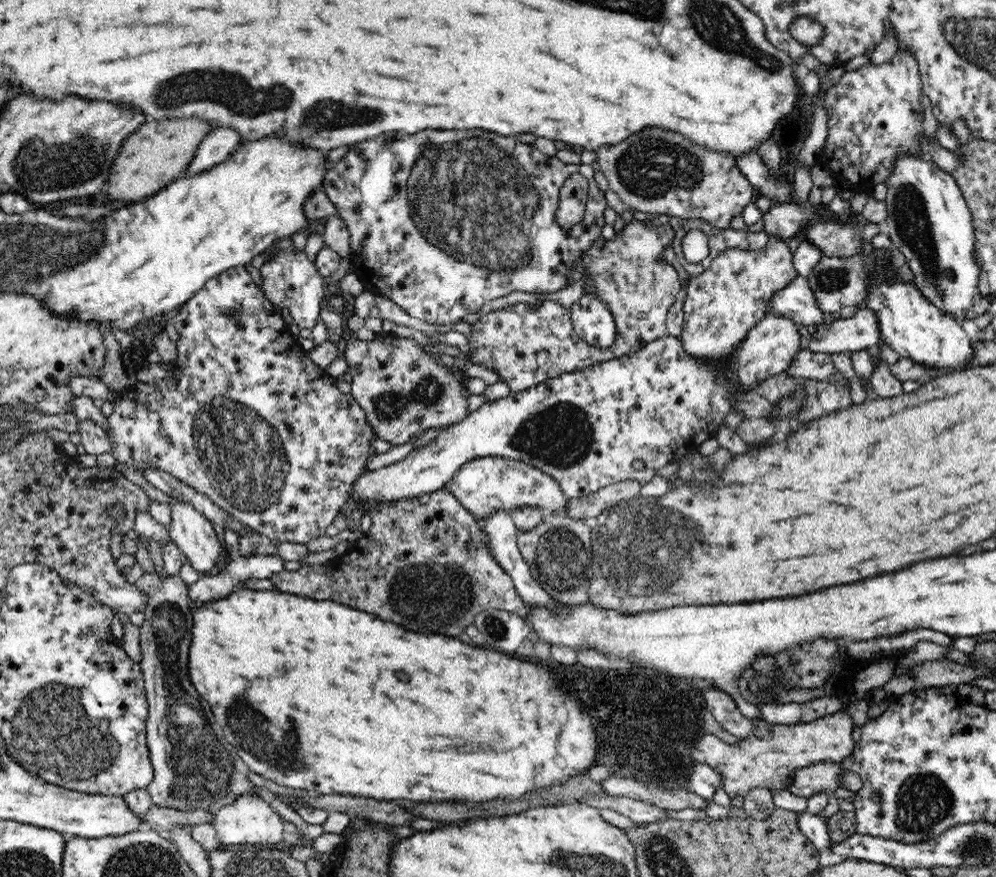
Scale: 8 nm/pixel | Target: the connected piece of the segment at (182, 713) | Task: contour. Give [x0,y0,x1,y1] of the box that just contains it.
[136,572,324,849]

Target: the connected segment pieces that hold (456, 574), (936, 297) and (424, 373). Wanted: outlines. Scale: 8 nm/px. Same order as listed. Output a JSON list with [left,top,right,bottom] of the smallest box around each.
[[269,488,530,638],[884,149,980,322],[342,336,468,446]]

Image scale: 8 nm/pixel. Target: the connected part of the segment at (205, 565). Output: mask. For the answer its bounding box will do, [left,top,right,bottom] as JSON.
[167,495,226,576]

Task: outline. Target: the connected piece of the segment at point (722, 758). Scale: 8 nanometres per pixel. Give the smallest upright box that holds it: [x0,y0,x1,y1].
[692,708,857,798]

